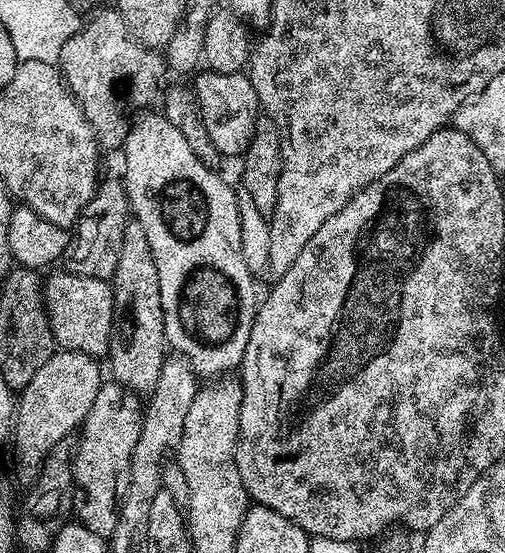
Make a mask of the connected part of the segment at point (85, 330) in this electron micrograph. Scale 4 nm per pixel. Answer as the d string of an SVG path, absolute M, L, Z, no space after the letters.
M59 269L56 275L46 276L43 303L47 307L56 348L96 357L108 354L113 328L117 323L115 295L108 280L72 275L66 269Z

